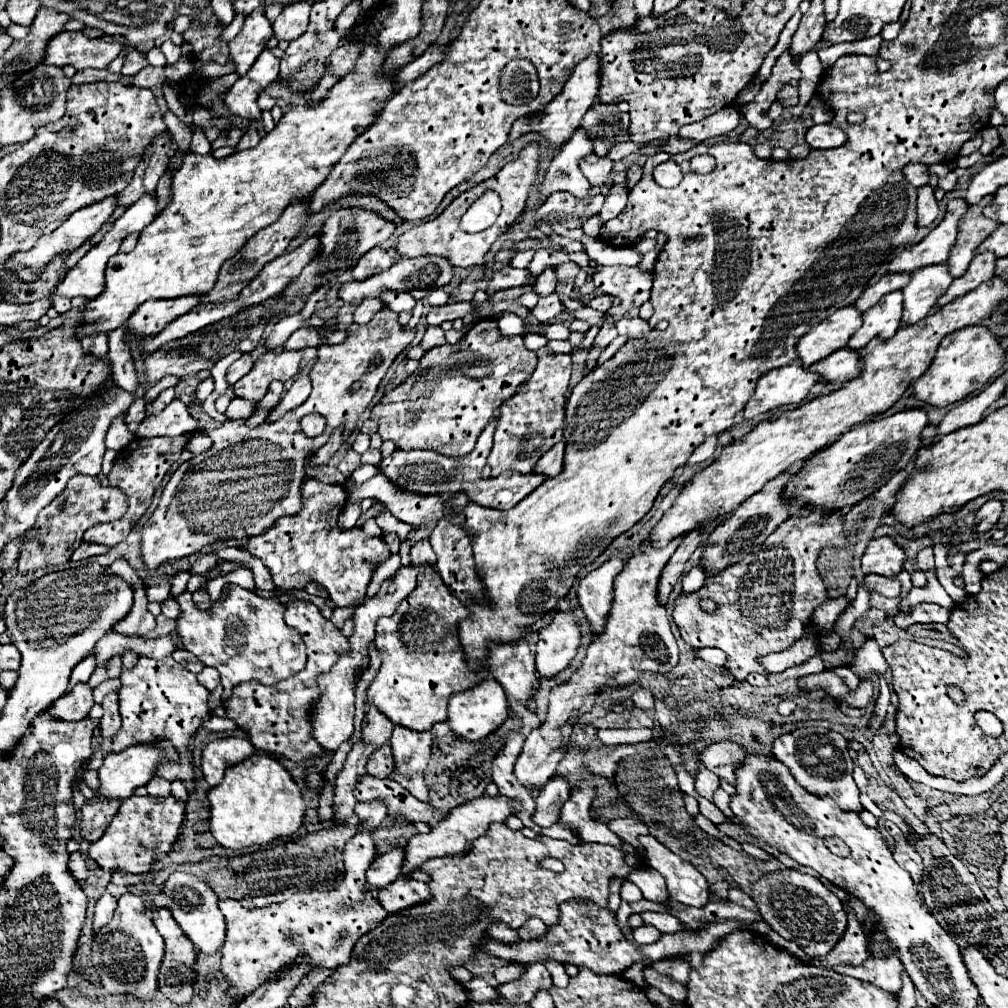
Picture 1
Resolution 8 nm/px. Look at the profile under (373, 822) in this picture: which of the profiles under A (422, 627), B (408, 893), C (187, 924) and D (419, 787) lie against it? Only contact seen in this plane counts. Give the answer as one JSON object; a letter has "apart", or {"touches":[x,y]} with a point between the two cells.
{"A":"apart","B":{"touches":[382,907]},"C":{"touches":[225,923]},"D":"apart"}

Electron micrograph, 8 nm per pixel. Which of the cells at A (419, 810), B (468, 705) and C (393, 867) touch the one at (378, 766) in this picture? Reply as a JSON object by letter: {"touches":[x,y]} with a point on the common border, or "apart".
{"A":{"touches":[377,776]},"B":"apart","C":"apart"}

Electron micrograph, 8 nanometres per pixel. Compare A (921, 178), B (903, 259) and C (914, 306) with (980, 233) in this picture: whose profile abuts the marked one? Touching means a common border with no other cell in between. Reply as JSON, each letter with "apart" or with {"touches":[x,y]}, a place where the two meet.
{"A":"apart","B":{"touches":[958,234]},"C":{"touches":[949,270]}}

